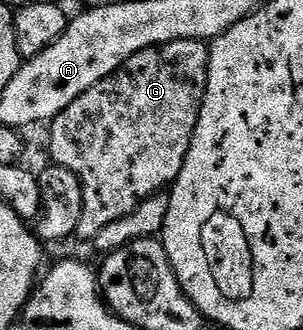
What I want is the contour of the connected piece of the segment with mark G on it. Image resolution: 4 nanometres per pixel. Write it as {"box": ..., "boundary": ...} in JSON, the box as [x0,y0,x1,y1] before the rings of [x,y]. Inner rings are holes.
{"box":[47,40,211,242],"boundary":[[[202,40],[165,42],[161,46],[141,50],[141,54],[133,54],[133,58],[129,58],[129,62],[125,62],[120,68],[113,70],[113,74],[109,74],[109,78],[101,78],[101,82],[97,82],[97,86],[89,86],[89,90],[85,90],[85,94],[81,94],[81,98],[69,102],[69,106],[65,106],[65,110],[61,110],[61,114],[57,114],[55,119],[50,121],[51,133],[47,136],[47,152],[51,155],[50,163],[61,166],[65,170],[73,170],[73,174],[77,174],[77,178],[83,184],[81,222],[77,222],[75,231],[75,236],[78,239],[93,242],[97,238],[97,234],[101,234],[101,230],[105,230],[105,226],[109,226],[109,222],[117,222],[117,218],[125,218],[125,214],[133,214],[133,210],[137,210],[137,206],[141,206],[141,202],[145,202],[145,198],[170,189],[174,184],[177,174],[181,174],[181,166],[185,166],[185,154],[189,154],[189,146],[193,142],[193,134],[197,130],[197,122],[201,118],[201,106],[205,102],[205,90],[209,82],[210,57],[211,49]]]}

